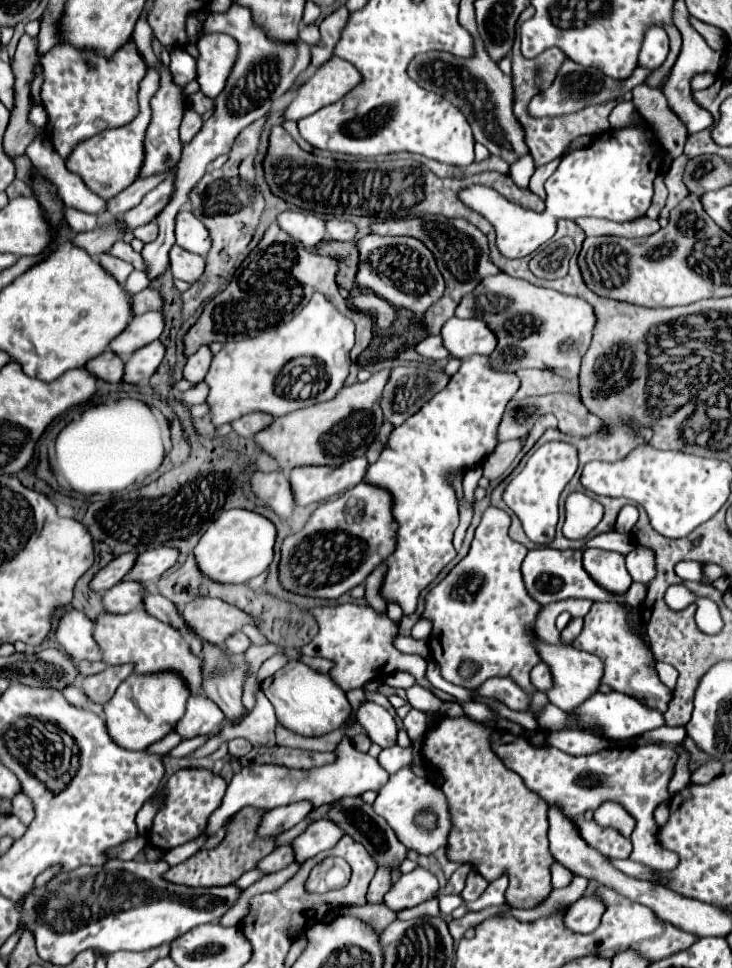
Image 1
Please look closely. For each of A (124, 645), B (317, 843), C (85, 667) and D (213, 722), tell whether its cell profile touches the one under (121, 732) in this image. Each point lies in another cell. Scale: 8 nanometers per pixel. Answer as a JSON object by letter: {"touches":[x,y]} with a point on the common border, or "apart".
{"A":{"touches":[167,671]},"B":"apart","C":"apart","D":{"touches":[182,715]}}

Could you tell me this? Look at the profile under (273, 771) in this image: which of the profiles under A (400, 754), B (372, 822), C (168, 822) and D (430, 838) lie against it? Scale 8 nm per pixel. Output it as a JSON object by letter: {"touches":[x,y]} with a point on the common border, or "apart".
{"A":{"touches":[382,766]},"B":{"touches":[345,796]},"C":{"touches":[216,809]},"D":{"touches":[386,783]}}

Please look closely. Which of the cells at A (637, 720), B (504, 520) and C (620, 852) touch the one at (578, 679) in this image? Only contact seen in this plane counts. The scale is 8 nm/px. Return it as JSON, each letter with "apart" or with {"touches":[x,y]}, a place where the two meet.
{"A":{"touches":[583,700]},"B":{"touches":[534,647]},"C":"apart"}

